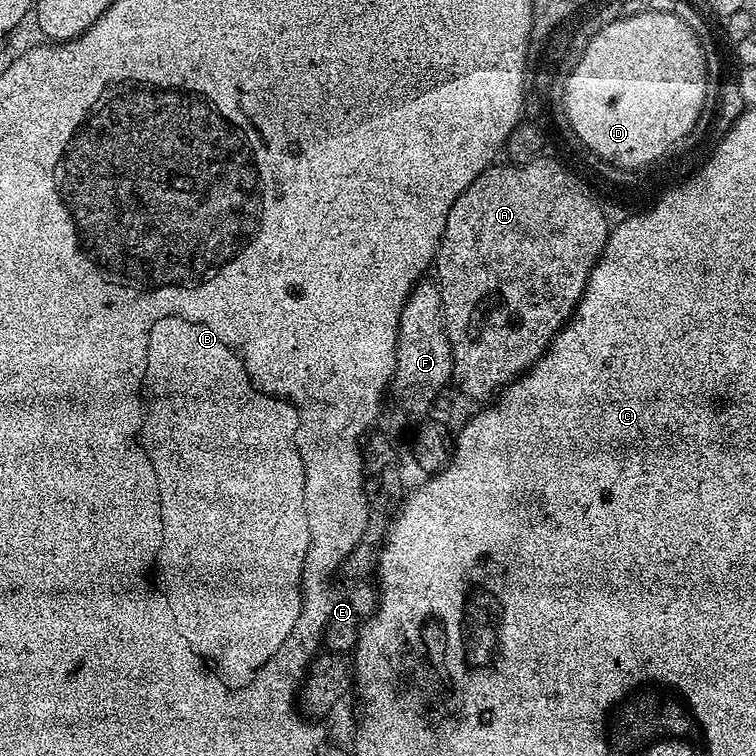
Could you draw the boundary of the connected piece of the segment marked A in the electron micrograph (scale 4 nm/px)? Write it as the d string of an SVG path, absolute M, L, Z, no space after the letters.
M535 164L535 168L525 169L524 172L518 172L514 168L508 170L506 174L491 172L488 177L472 187L471 192L468 192L459 204L452 204L446 218L444 235L440 237L440 246L434 252L434 269L436 268L434 280L440 289L442 323L452 344L455 344L457 379L468 392L477 396L491 391L496 384L502 386L502 382L508 379L508 376L528 370L544 355L556 333L568 323L568 319L576 311L576 304L588 282L588 275L594 268L591 263L592 255L598 250L598 243L602 242L609 226L609 217L597 211L596 207L581 195L581 189L574 184L573 179L560 172L556 164Z

